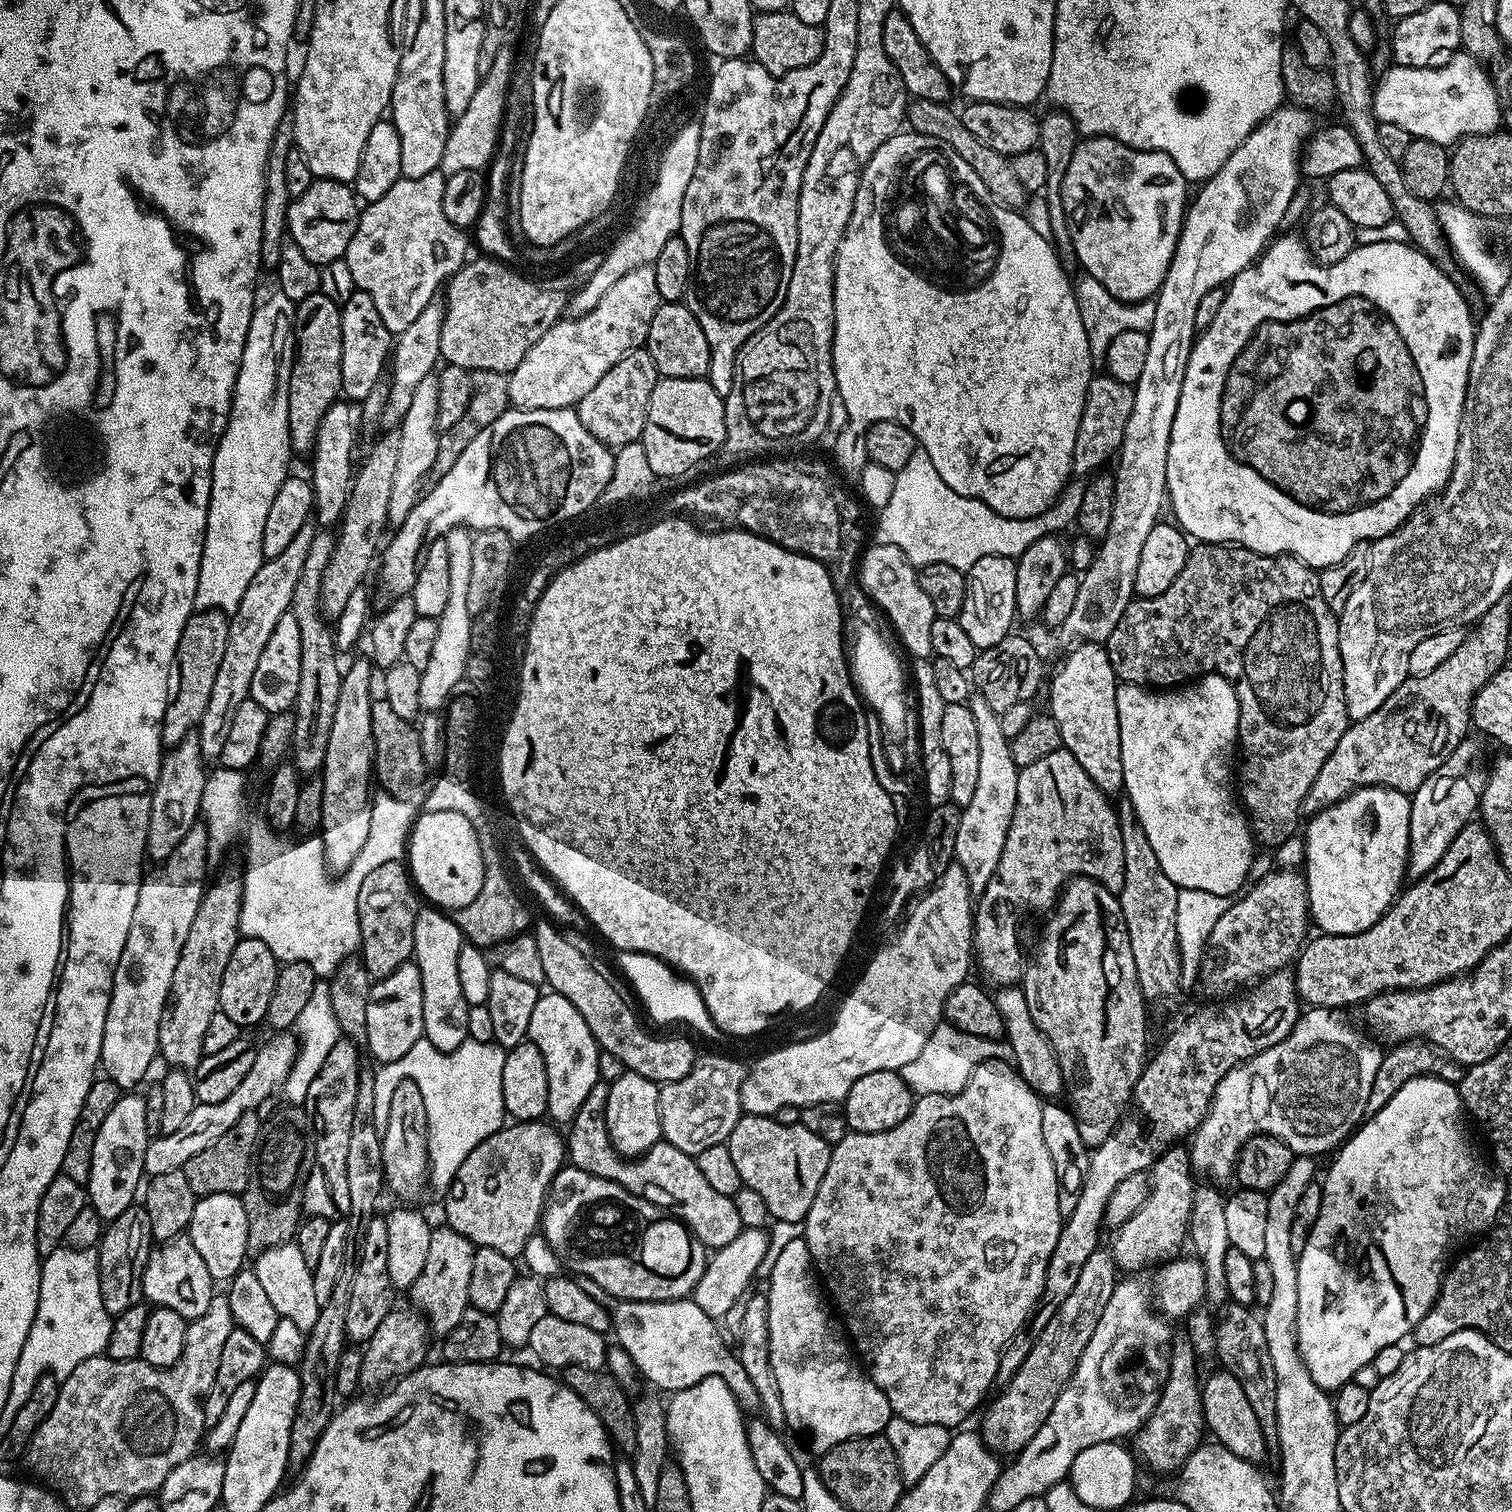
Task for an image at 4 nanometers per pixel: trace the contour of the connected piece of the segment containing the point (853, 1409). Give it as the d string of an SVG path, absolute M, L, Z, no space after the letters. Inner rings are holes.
M803 1238L788 1240L774 1260L775 1256L766 1289L770 1366L774 1366L778 1394L782 1394L785 1425L801 1432L816 1454L858 1436L881 1435L893 1417L892 1407L886 1394L862 1371L841 1329L832 1325L832 1316L824 1309L826 1296L808 1244Z

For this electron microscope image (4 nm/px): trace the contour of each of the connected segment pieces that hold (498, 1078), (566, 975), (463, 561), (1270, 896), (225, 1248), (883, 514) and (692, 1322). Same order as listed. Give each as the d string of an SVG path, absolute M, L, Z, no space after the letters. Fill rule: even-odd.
M420 1037L406 1052L410 1060L414 1060L414 1082L422 1090L422 1097L426 1105L428 1119L428 1171L430 1184L436 1187L440 1194L447 1193L458 1174L458 1166L466 1162L470 1150L478 1146L490 1134L505 1127L506 1113L502 1102L502 1066L504 1065L505 1049L493 1042L478 1042L476 1039L466 1038L456 1051L443 1052L434 1047L425 1037Z
M548 922L535 925L534 935L538 942L538 954L542 957L542 970L547 987L562 994L566 1002L574 1005L574 1010L586 1018L590 1034L594 1034L603 1051L614 1054L630 1072L642 1074L661 1086L686 1078L696 1065L698 1051L684 1036L651 1036L636 1021L632 1008L620 997L620 992L584 957L584 952L576 944L567 940L565 933Z
M461 526L451 528L442 539L446 542L446 558L448 559L448 573L450 574L449 597L446 598L446 610L438 618L438 635L434 641L434 651L430 654L430 662L420 669L421 709L425 713L439 713L452 699L460 683L465 683L467 674L467 660L473 656L471 642L471 622L474 613L468 605L468 588L470 586L470 573L474 551L473 533Z
M1273 870L1239 899L1218 918L1201 958L1199 983L1220 998L1291 965L1309 935L1308 881L1299 871Z
M210 1194L199 1197L186 1234L194 1242L194 1250L202 1254L202 1262L206 1262L206 1270L210 1270L210 1278L214 1282L231 1280L245 1267L247 1260L244 1259L249 1259L248 1223L244 1201L240 1196Z
M918 450L914 458L910 458L910 462L906 462L906 466L902 466L902 470L898 470L895 474L894 494L890 502L886 502L886 506L879 509L877 515L880 517L876 520L875 539L881 544L898 546L898 550L906 554L906 558L913 566L930 562L946 562L946 566L954 566L962 573L967 573L968 569L974 566L974 562L978 562L978 558L987 556L1019 558L1029 546L1034 546L1034 542L1038 542L1038 538L1054 536L1063 533L1063 528L1073 527L1084 497L1084 484L1069 482L1064 485L1060 497L1049 508L1042 510L1042 514L1030 518L1010 518L990 510L990 506L986 506L980 500L950 490L950 486L942 482L938 470L934 470L934 462L930 462L930 454L922 450Z
M575 1275L574 1279L578 1282L578 1286L594 1299L594 1302L598 1302L599 1305L607 1309L612 1322L611 1331L616 1336L615 1343L626 1350L630 1358L634 1359L637 1373L642 1378L644 1376L652 1385L671 1394L697 1385L702 1378L716 1375L722 1377L726 1386L729 1386L730 1392L734 1394L735 1401L738 1402L743 1413L756 1414L760 1412L760 1395L754 1387L754 1382L750 1382L740 1360L733 1353L731 1355L728 1352L728 1346L717 1326L719 1323L715 1317L706 1314L695 1300L687 1297L680 1300L620 1300L616 1296L610 1295L608 1291L598 1285L598 1282L586 1275Z

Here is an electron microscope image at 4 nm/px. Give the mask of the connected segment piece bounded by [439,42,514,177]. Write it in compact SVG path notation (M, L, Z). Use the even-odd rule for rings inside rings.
M504 43L498 50L498 58L494 58L494 66L490 66L490 74L480 77L478 90L474 90L474 99L461 116L455 117L446 138L446 150L442 150L442 162L439 171L445 177L458 174L458 170L487 169L496 154L500 142L501 125L504 123L504 107L507 106L507 92L512 77L514 48L511 43Z

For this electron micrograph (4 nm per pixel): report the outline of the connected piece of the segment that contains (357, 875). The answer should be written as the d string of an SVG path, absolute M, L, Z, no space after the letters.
M383 790L377 791L372 797L372 813L370 814L370 834L366 834L366 842L362 842L362 850L358 850L358 854L354 858L354 862L348 868L343 869L339 873L337 880L332 880L328 884L328 872L330 873L330 865L324 860L324 842L319 835L308 834L303 838L305 840L296 840L291 844L288 840L276 840L277 833L273 831L267 823L252 824L248 828L248 865L242 871L242 879L244 882L244 893L242 894L242 902L240 903L240 934L241 937L249 936L250 938L259 938L262 942L266 942L266 946L270 946L270 950L276 955L277 961L284 964L292 962L306 962L320 978L331 978L331 976L339 970L341 964L349 959L359 949L360 946L360 927L358 926L358 889L362 886L362 882L377 866L383 866L386 862L394 862L395 860L404 860L408 851L408 837L412 835L412 826L418 815L417 809L412 809L411 799L392 796L389 792Z

